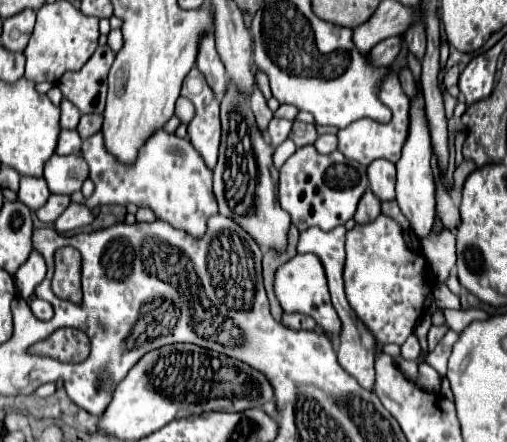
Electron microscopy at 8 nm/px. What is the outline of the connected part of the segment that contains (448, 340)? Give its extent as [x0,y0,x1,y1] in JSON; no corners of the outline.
[427,330,459,376]

